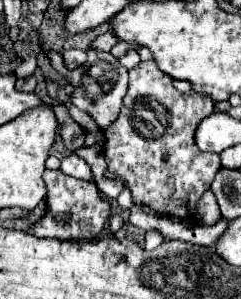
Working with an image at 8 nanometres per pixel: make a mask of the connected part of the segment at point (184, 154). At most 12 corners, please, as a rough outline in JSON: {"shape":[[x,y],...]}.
{"shape":[[154,61],[130,71],[104,131],[136,205],[194,219],[220,169],[200,151],[210,95]]}

